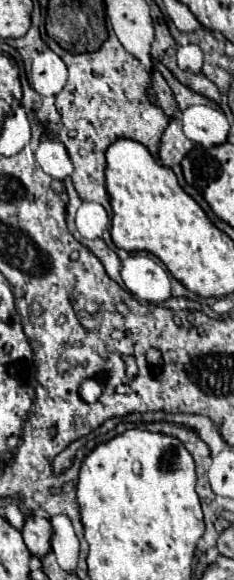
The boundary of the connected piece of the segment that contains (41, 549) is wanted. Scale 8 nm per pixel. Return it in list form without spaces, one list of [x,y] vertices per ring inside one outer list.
[[[38,515],[28,517],[24,523],[24,529],[22,529],[22,537],[24,537],[28,551],[34,557],[42,559],[50,551],[50,537],[52,537],[50,521],[44,517],[38,517]]]

